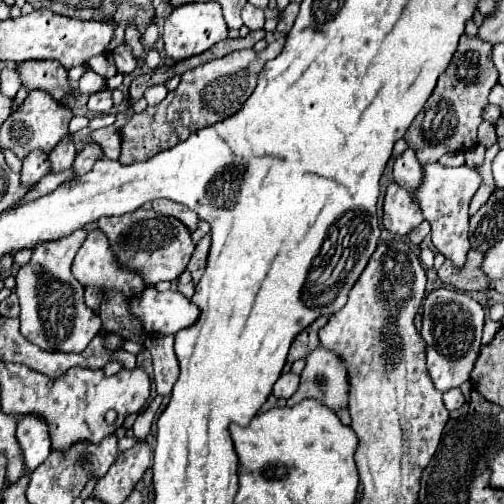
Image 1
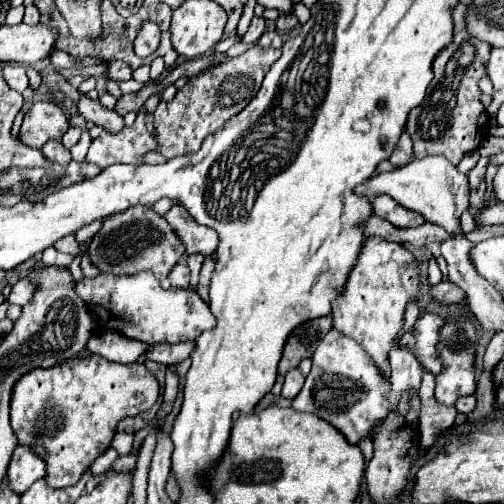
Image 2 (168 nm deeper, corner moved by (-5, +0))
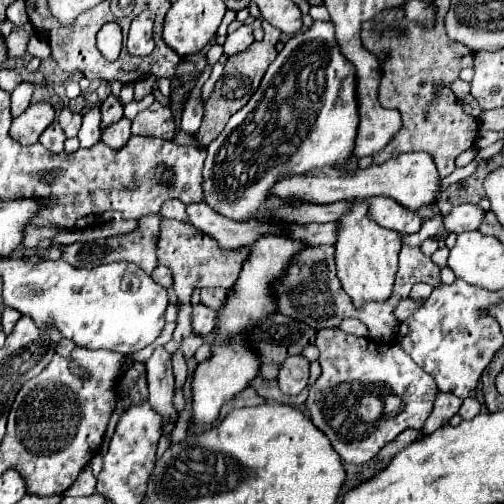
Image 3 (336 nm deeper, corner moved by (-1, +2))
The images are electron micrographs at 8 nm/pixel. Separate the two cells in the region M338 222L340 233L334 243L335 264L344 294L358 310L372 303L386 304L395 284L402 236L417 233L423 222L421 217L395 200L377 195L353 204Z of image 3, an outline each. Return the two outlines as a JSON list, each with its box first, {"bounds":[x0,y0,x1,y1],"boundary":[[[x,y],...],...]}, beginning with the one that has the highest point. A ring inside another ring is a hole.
[{"bounds":[363,195,423,236],"boundary":[[[377,195],[363,202],[368,206],[368,216],[372,221],[402,236],[417,233],[422,225],[423,221],[417,212],[411,212],[389,197]]]},{"bounds":[334,202,402,309],"boundary":[[[356,202],[346,215],[338,219],[340,233],[334,243],[336,275],[355,309],[368,304],[386,304],[390,299],[398,270],[398,255],[402,249],[402,235],[381,227],[368,216],[365,202]]]}]

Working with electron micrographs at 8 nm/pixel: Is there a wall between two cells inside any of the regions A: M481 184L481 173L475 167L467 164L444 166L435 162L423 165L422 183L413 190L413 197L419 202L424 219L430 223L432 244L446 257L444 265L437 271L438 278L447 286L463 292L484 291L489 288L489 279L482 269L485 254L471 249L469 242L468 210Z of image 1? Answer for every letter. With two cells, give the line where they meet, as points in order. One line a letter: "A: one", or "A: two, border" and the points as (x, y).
A: two, border (470, 247), (464, 264), (460, 268), (457, 268), (446, 259)

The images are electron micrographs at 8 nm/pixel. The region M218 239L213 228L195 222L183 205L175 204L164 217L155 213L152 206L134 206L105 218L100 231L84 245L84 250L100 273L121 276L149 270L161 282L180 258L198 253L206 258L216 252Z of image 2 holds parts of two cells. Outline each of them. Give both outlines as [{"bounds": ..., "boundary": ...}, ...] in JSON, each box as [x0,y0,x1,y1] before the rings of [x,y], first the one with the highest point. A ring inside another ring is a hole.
[{"bounds":[164,204,219,258],"boundary":[[[175,204],[165,214],[164,219],[171,224],[172,230],[175,230],[181,239],[185,257],[201,253],[206,258],[216,252],[219,244],[216,231],[195,222],[183,205]]]},{"bounds":[86,206,185,281],"boundary":[[[134,206],[116,215],[109,215],[103,220],[98,233],[86,245],[86,256],[100,273],[115,275],[133,275],[149,270],[158,281],[167,278],[180,258],[185,257],[181,239],[171,224],[158,215],[152,206]]]}]

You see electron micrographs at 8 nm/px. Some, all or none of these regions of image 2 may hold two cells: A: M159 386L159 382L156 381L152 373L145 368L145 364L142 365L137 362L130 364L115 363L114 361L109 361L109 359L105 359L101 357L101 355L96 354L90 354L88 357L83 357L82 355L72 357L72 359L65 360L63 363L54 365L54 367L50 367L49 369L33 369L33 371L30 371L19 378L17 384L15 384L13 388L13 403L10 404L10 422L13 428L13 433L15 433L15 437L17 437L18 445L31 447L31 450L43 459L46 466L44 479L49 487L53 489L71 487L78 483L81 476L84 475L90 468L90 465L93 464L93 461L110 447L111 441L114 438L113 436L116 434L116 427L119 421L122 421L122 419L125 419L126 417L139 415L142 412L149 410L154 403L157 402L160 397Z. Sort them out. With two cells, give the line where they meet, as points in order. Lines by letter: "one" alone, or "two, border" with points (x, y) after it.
A: one

